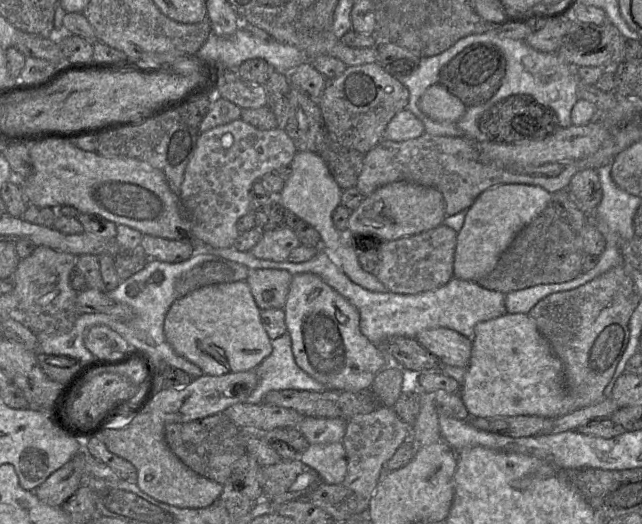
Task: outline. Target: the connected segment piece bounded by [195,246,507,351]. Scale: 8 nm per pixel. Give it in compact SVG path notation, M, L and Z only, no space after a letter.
M203 247L195 253L208 253L223 259L234 261L251 269L286 270L292 275L311 273L319 276L341 296L354 305L360 314L359 328L361 333L379 350L383 351L383 342L391 336L415 338L418 333L431 328L448 328L472 340L474 327L478 322L486 321L506 313L505 295L495 290L489 290L477 282L452 277L445 285L419 294L397 294L391 291L373 292L352 282L327 255L322 247L309 261L293 263L290 261L276 262L259 259L250 251L242 252L234 247L215 248Z

